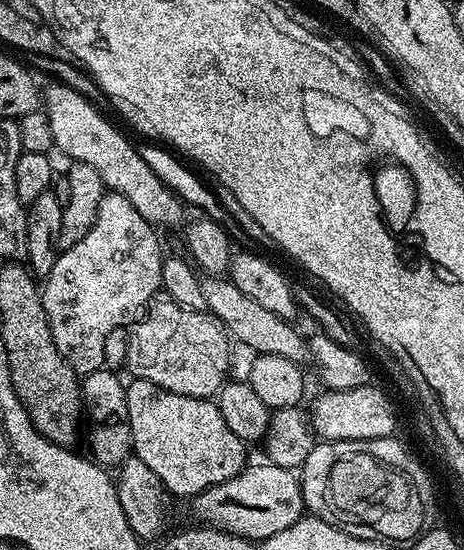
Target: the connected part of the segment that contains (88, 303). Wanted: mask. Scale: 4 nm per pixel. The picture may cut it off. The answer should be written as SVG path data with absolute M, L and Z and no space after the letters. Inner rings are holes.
M105 193L98 205L98 217L90 225L90 233L82 237L72 247L63 248L56 256L54 269L43 280L42 294L48 324L58 345L58 353L83 377L104 367L102 349L106 346L106 336L119 327L131 328L144 318L148 305L161 290L160 278L165 256L160 255L160 239L157 228L147 223L126 201L126 197L115 193Z

